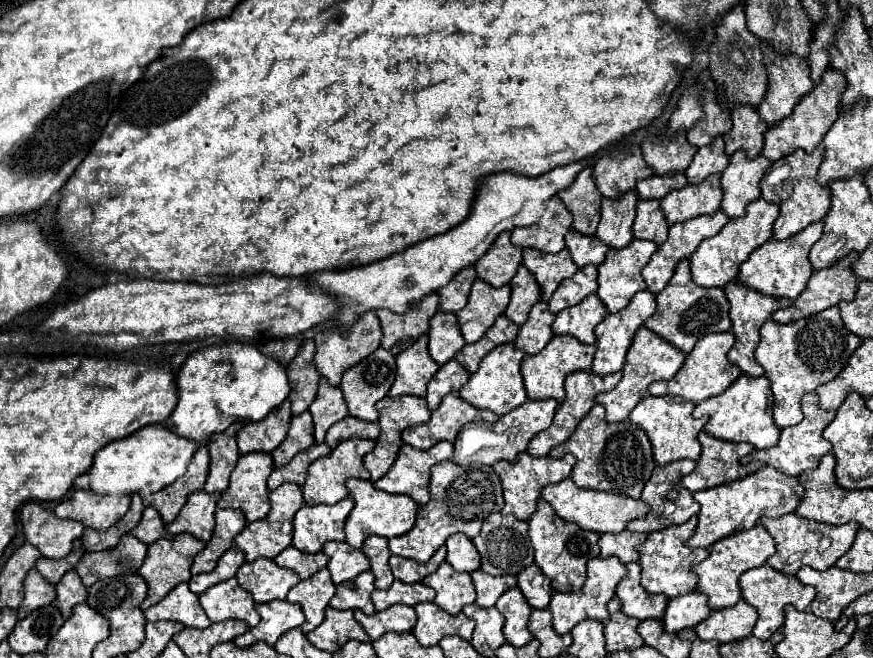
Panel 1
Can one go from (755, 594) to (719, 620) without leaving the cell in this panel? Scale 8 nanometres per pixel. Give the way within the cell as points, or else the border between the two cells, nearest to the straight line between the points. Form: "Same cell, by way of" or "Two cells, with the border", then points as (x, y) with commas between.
Two cells, with the border (742, 599), (745, 600), (747, 604), (753, 606), (755, 610), (757, 610), (758, 620), (755, 624), (755, 627), (753, 628), (752, 635)

